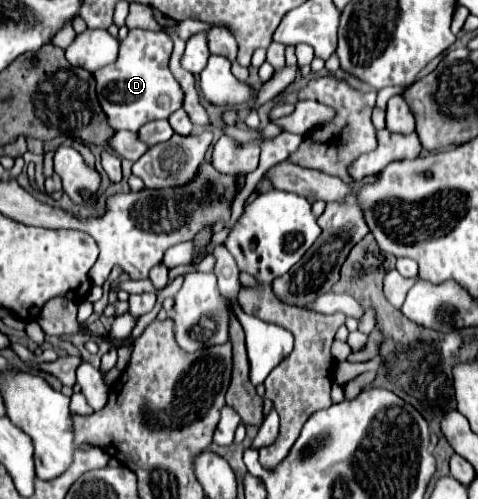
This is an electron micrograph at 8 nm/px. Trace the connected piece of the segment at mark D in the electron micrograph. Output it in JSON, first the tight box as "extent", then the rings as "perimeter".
{"extent":[94,29,184,133],"perimeter":[[[130,29],[128,37],[120,41],[120,55],[116,63],[94,73],[100,107],[114,131],[128,129],[136,133],[144,123],[154,119],[168,119],[176,109],[182,107],[184,93],[168,67],[172,47],[172,37],[166,33]]]}

